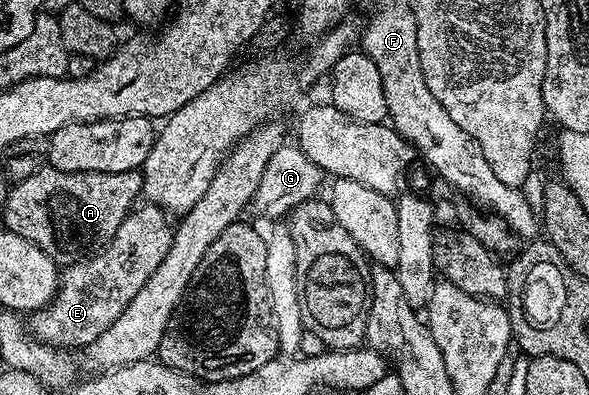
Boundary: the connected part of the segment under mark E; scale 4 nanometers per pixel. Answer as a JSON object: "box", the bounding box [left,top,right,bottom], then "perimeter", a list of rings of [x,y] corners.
{"box":[29,206,174,348],"perimeter":[[[135,206],[120,225],[118,236],[103,250],[75,258],[61,268],[53,299],[38,311],[29,312],[30,334],[50,347],[86,348],[124,313],[129,302],[144,289],[148,277],[156,273],[172,245],[174,228],[171,216],[160,207]]]}

